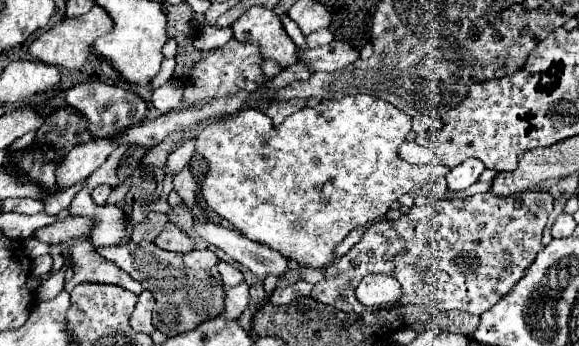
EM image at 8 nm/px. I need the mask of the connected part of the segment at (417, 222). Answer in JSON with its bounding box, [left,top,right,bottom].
[312,192,554,314]

